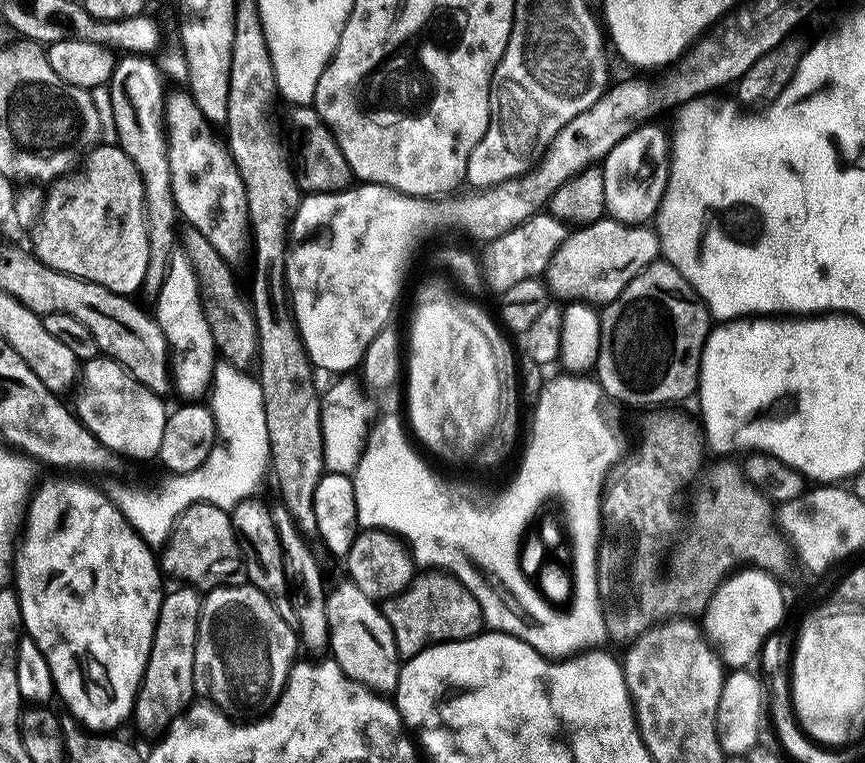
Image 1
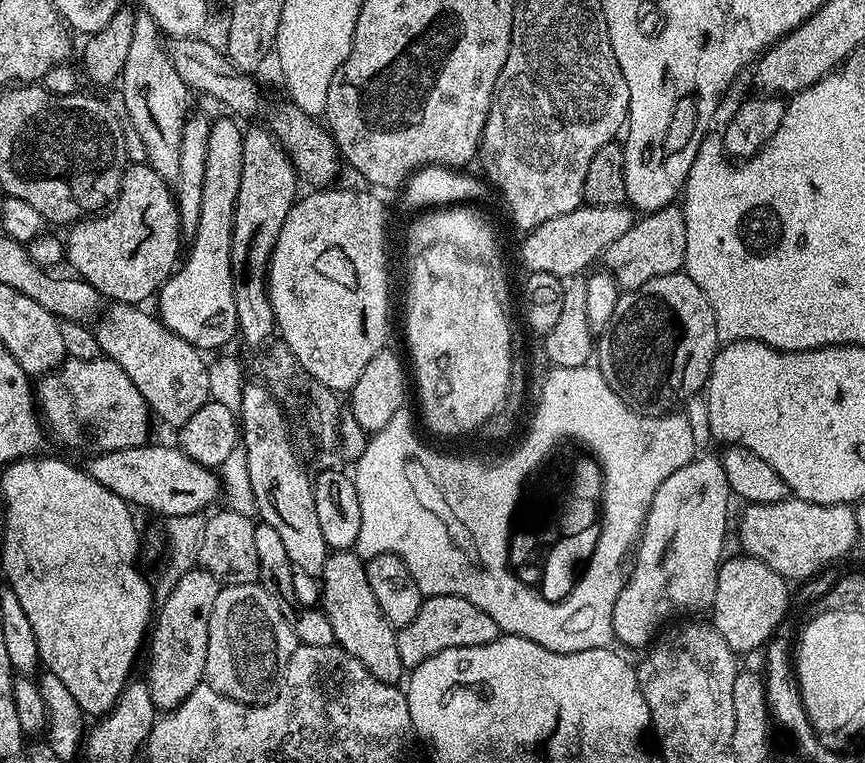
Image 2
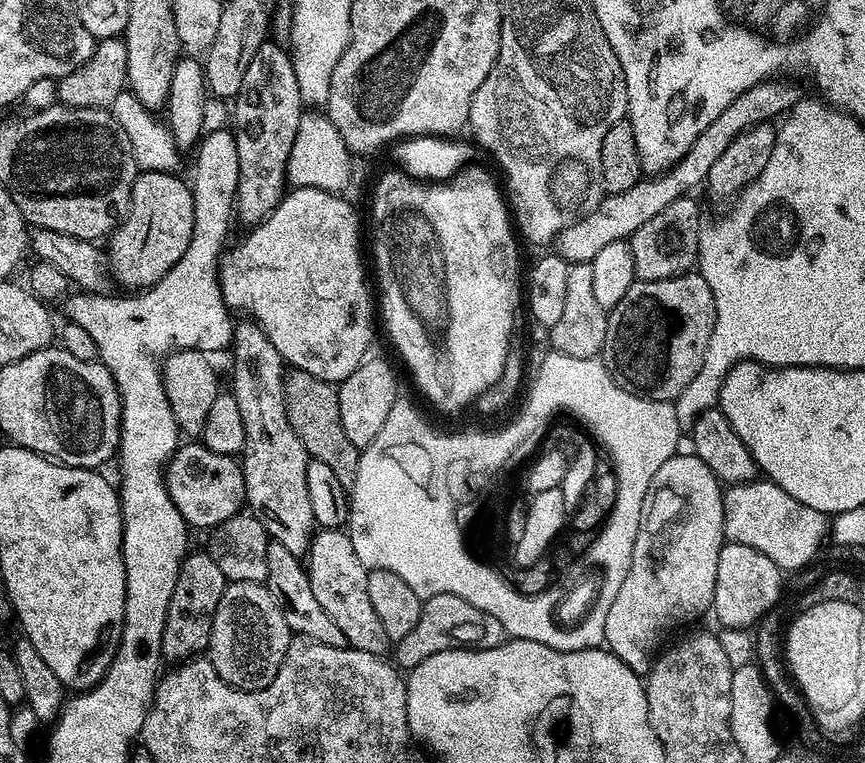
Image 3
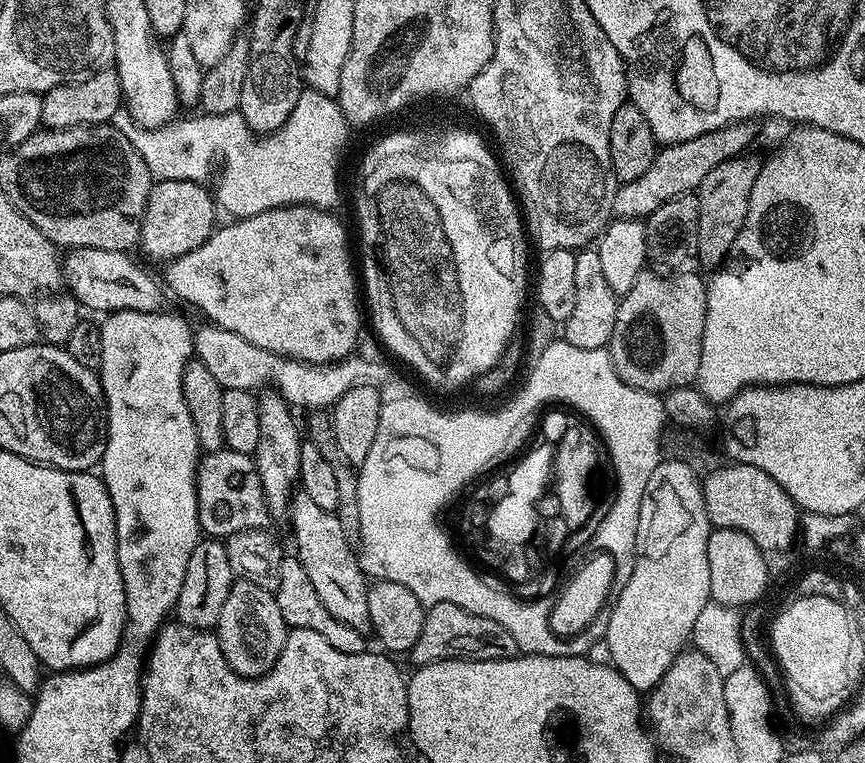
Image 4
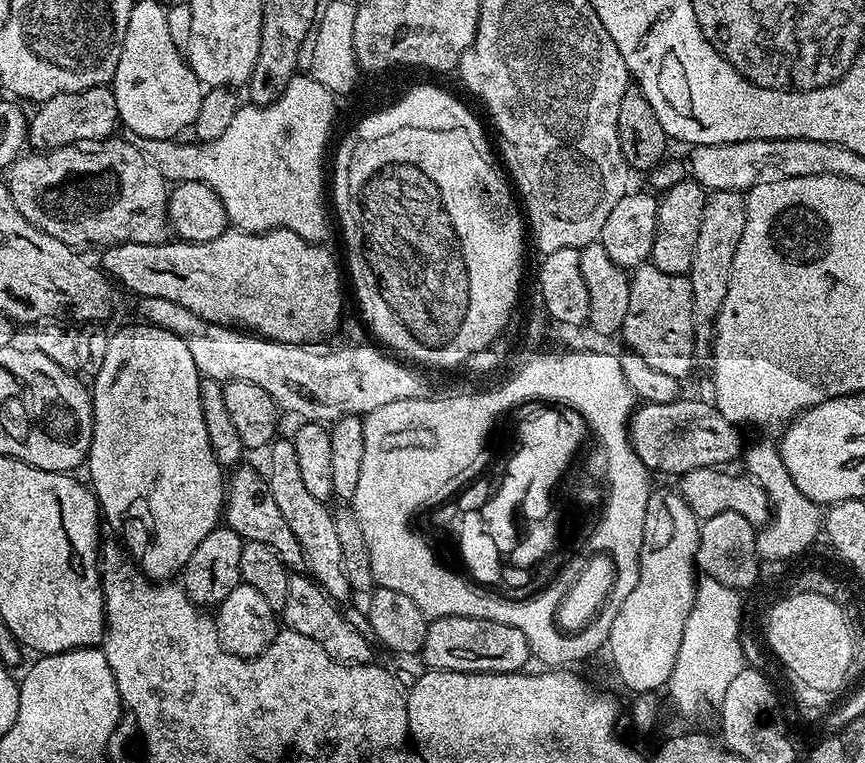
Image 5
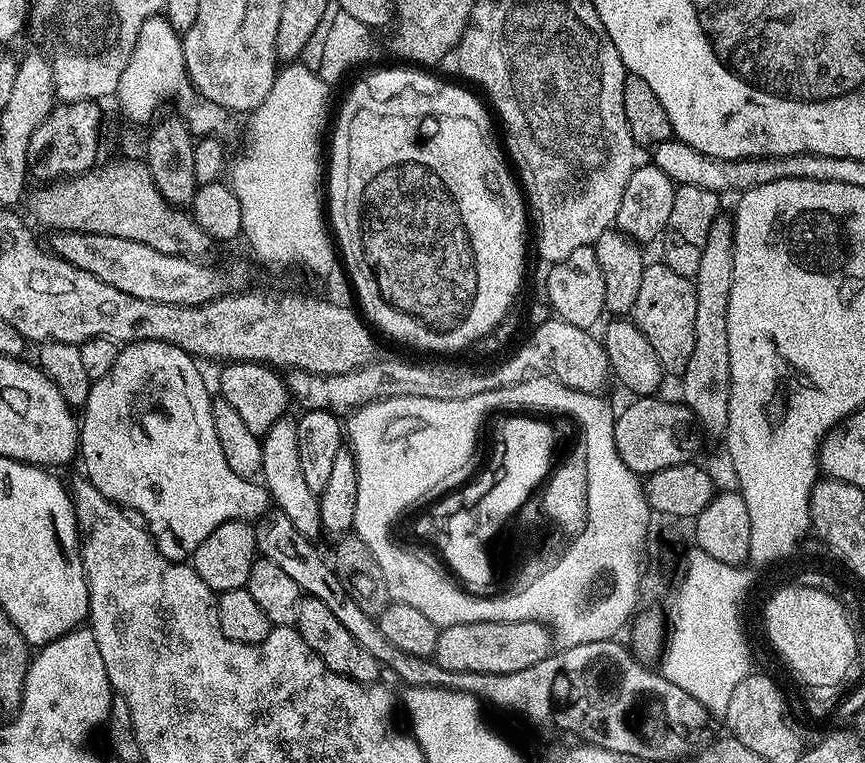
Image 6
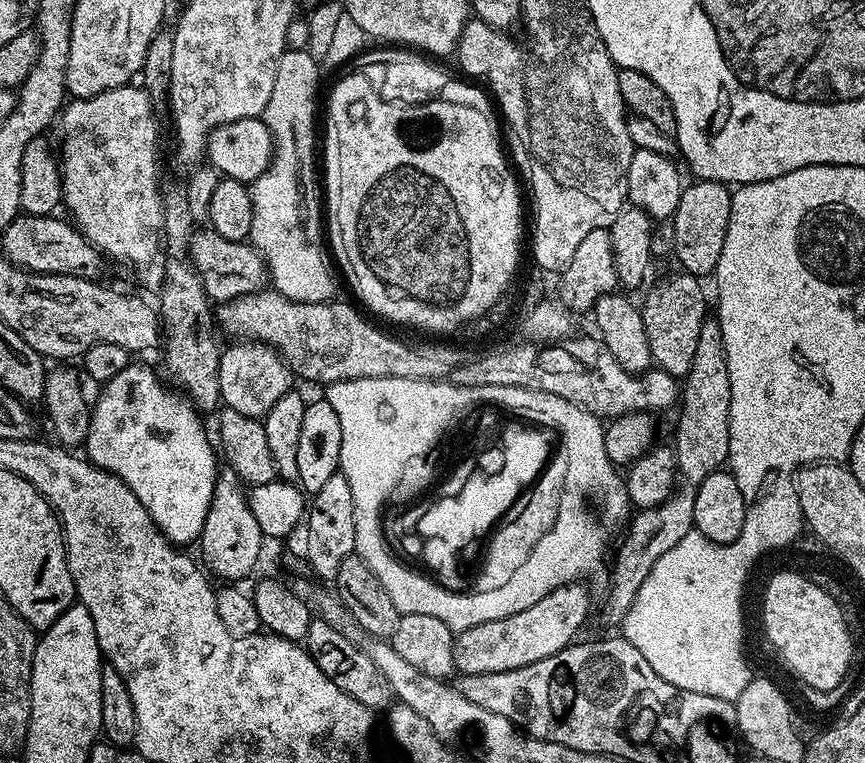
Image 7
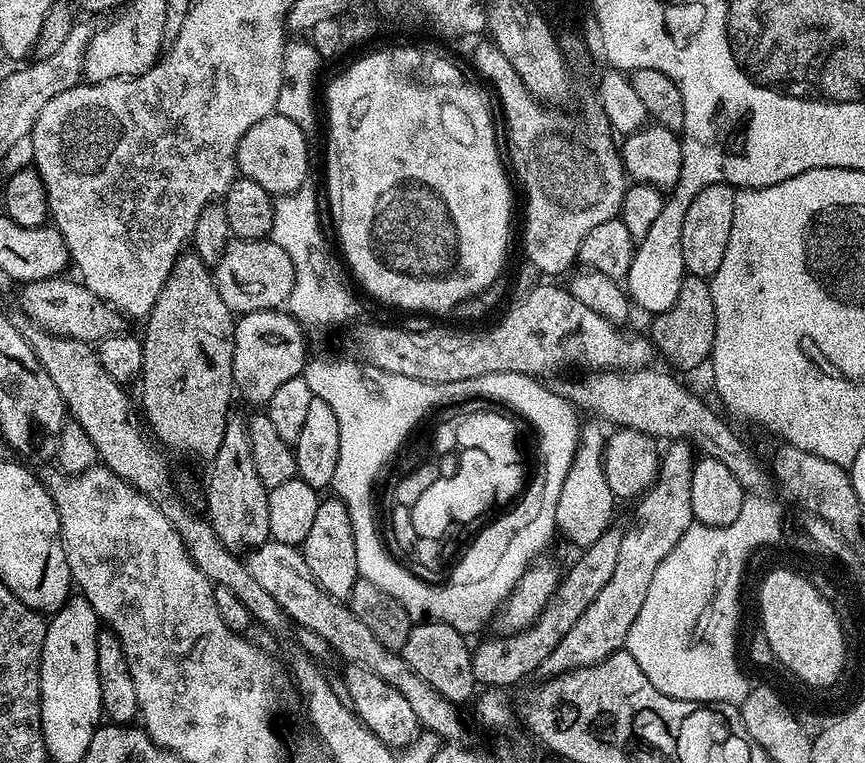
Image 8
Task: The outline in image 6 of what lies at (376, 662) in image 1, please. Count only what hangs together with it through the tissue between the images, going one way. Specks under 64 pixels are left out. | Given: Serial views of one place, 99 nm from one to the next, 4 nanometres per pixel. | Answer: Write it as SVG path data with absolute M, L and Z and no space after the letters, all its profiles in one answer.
M285 418L274 422L270 430L266 430L260 441L262 446L262 466L259 475L262 477L262 483L268 489L271 503L286 518L290 518L294 530L302 534L307 540L319 541L322 536L320 527L320 502L317 493L306 486L306 477L302 474L302 462L298 458L298 430L296 429L296 420Z

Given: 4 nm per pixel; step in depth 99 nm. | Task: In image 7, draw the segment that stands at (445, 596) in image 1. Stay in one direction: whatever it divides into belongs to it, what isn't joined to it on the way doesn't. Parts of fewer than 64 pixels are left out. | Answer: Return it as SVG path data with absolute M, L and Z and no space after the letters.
M580 582L563 584L558 586L558 590L546 594L542 602L534 602L530 610L522 610L494 622L482 622L464 632L455 633L452 645L456 672L465 676L502 674L542 662L542 658L550 658L550 654L558 654L558 650L568 647L579 637L576 635L588 616L590 600L584 586Z

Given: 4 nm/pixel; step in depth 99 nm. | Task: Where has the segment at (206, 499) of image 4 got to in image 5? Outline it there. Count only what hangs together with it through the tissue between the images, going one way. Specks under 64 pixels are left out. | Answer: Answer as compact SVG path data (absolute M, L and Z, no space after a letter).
M241 462L231 469L226 480L226 499L222 513L223 523L234 530L245 542L262 542L279 552L280 560L290 570L300 570L305 567L304 551L294 538L294 530L286 523L286 518L278 510L274 502L274 494L270 494L265 473L251 468L248 462Z

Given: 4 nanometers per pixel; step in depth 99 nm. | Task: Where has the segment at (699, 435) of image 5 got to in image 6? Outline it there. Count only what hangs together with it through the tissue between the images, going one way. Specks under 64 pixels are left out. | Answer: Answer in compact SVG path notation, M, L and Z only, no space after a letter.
M659 395L633 399L624 409L619 409L614 426L614 446L618 458L630 466L641 478L647 478L658 470L689 463L700 448L700 436L696 417L684 405L672 400L660 400Z

